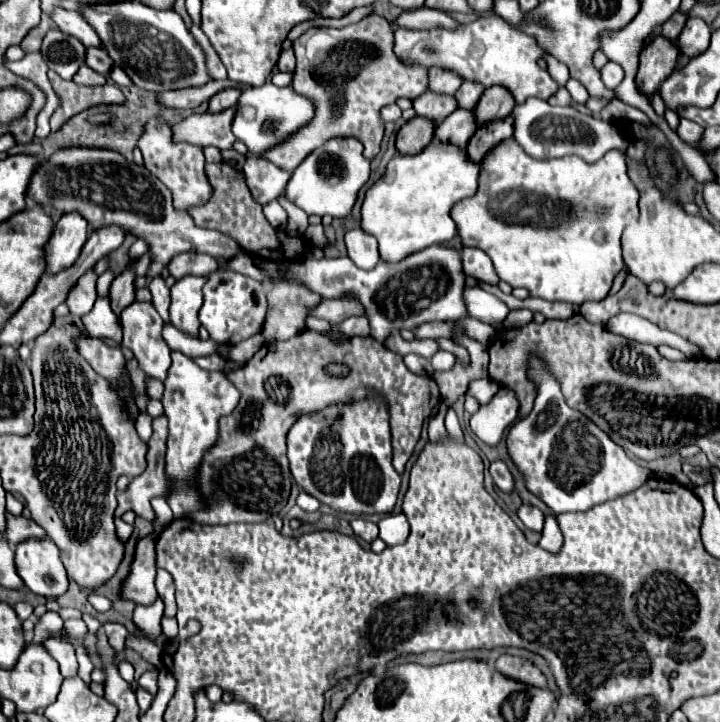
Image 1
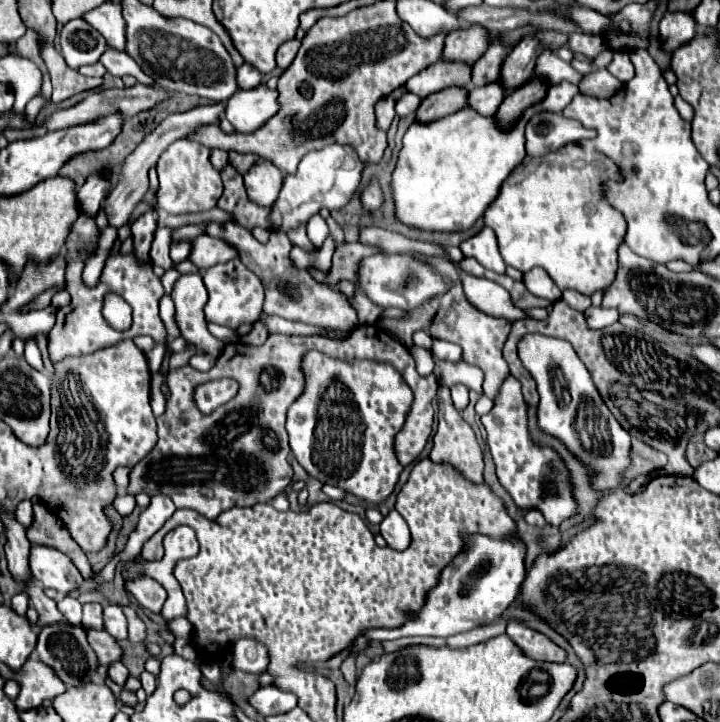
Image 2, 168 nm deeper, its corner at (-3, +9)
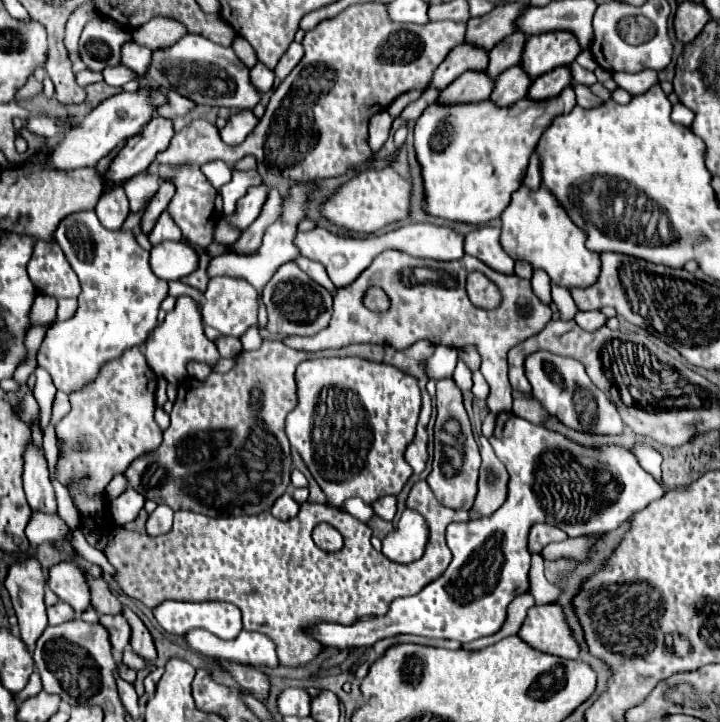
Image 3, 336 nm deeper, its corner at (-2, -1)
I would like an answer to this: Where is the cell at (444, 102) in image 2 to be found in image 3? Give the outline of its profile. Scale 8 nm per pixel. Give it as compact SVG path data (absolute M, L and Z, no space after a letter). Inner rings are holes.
M466 71L454 83L450 83L450 87L446 87L440 93L438 103L474 103L474 101L482 101L482 99L488 99L488 95L492 93L492 87L494 87L494 79L490 79L486 73Z

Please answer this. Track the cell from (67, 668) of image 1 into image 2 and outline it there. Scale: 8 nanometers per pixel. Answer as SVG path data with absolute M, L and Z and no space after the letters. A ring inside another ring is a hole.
M53 623L53 625L45 625L39 633L37 639L37 657L41 663L49 665L55 675L67 685L67 687L77 687L83 683L91 681L91 675L97 671L99 663L97 663L97 655L91 649L89 641L87 641L87 631L83 625L71 625L71 623Z

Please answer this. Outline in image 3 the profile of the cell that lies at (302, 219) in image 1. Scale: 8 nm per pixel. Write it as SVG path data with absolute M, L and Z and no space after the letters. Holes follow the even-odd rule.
M382 251L382 255L378 255L370 263L370 267L366 267L366 271L358 275L358 279L350 285L350 305L346 305L346 311L356 313L356 323L330 323L330 327L320 331L318 335L290 337L284 343L300 351L346 347L350 343L380 343L398 347L402 351L420 339L454 349L476 347L482 357L482 375L490 385L486 405L494 415L512 409L512 389L506 363L508 351L530 335L542 331L552 317L552 309L538 301L538 297L532 293L530 281L526 279L496 273L470 255L464 255L458 261L444 263L434 259L410 257L402 251ZM472 271L482 271L500 289L502 301L496 309L480 309L470 303L466 293L466 277ZM372 287L380 287L390 299L390 307L382 313L374 313L364 305L366 291Z

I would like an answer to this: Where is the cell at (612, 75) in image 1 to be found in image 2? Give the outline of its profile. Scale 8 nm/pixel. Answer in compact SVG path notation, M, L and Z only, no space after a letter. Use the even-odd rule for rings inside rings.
M615 51L615 57L609 65L609 73L615 75L621 83L627 83L627 81L633 79L635 69L633 69L633 63L631 63L627 51Z

